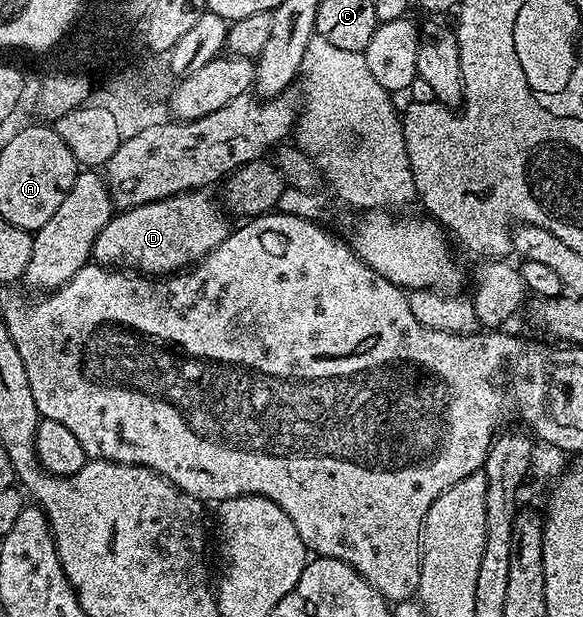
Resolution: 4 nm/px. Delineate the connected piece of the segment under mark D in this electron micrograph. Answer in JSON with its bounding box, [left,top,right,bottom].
[92,192,230,276]

